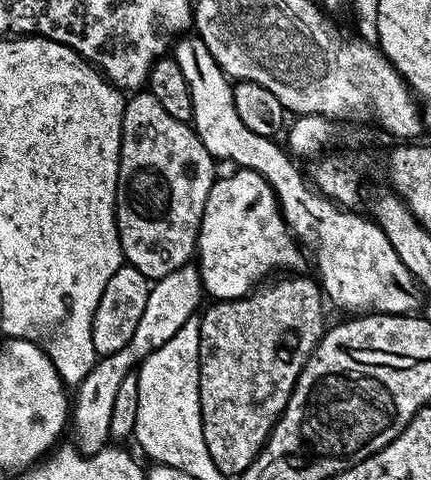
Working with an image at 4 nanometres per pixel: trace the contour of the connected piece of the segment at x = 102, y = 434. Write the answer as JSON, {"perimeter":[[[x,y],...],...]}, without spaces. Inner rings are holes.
{"perimeter":[[[193,264],[174,270],[168,276],[158,278],[152,283],[149,298],[145,302],[145,310],[141,312],[140,323],[133,332],[133,338],[124,348],[100,357],[74,391],[71,406],[71,433],[73,432],[71,442],[78,453],[87,457],[93,456],[107,446],[110,439],[109,421],[112,419],[114,397],[121,386],[121,381],[142,365],[144,359],[157,348],[167,344],[179,330],[190,323],[189,318],[196,309],[196,312],[200,309],[203,293],[199,269]]]}

